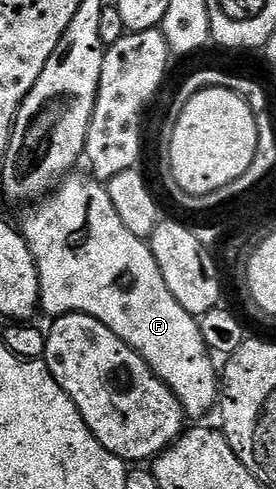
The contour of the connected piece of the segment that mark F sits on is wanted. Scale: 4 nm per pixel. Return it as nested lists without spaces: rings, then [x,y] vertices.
[[[90,176],[75,177],[64,178],[50,194],[36,201],[28,209],[32,210],[21,225],[22,236],[37,264],[42,313],[58,316],[64,312],[78,312],[101,320],[105,328],[125,340],[129,348],[137,351],[150,364],[151,371],[175,393],[188,419],[206,419],[203,417],[214,406],[216,409],[221,394],[221,378],[217,366],[211,363],[212,355],[201,336],[198,317],[185,312],[185,308],[173,300],[173,292],[165,288],[165,276],[161,276],[161,268],[157,268],[150,245],[125,228],[121,216],[117,216],[117,208],[113,208],[113,200],[109,200],[106,185]]]

